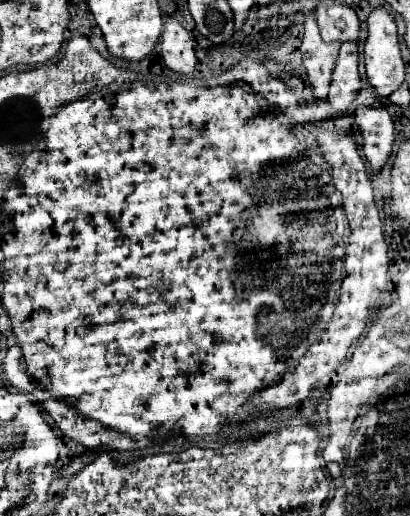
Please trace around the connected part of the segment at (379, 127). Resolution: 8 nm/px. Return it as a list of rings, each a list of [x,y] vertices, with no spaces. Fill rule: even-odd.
[[[364,107],[354,113],[356,125],[362,133],[362,149],[372,165],[372,171],[380,171],[392,153],[394,123],[384,107]]]

